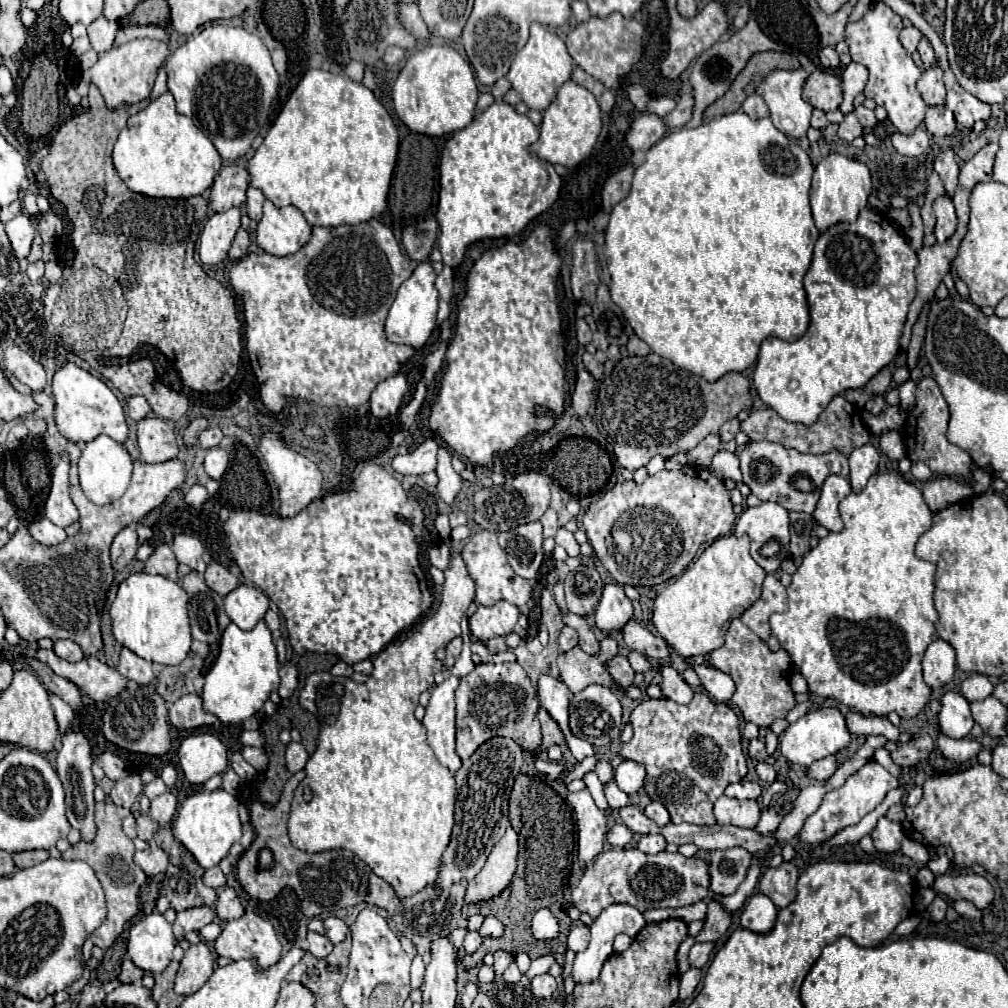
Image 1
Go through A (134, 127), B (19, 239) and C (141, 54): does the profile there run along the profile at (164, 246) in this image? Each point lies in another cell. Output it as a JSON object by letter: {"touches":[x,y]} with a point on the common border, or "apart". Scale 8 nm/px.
{"A":{"touches":[140,192]},"B":"apart","C":{"touches":[103,99]}}

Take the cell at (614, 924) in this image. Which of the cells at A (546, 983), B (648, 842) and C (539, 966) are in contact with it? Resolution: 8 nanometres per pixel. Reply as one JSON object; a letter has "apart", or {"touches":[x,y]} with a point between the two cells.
{"A":"apart","B":"apart","C":"apart"}

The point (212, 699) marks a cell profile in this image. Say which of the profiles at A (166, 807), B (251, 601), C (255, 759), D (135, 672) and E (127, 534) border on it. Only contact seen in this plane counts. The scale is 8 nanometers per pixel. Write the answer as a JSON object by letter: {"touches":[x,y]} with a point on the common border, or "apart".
{"A":"apart","B":{"touches":[245,630]},"C":"apart","D":"apart","E":"apart"}

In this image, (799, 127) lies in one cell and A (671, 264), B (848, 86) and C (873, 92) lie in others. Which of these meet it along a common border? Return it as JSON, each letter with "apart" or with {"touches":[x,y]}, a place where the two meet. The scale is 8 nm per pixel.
{"A":{"touches":[782,132]},"B":"apart","C":"apart"}

